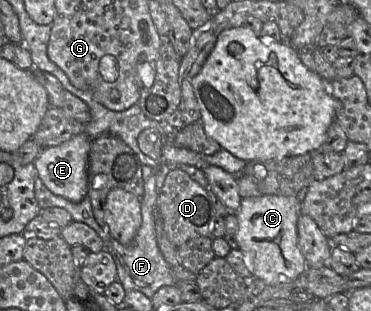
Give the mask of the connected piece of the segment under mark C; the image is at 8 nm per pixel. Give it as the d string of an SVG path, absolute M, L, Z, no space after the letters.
M262 194L244 198L236 211L238 249L247 259L253 278L267 284L284 283L304 274L308 268L298 244L297 222L302 214L301 201L297 196Z

